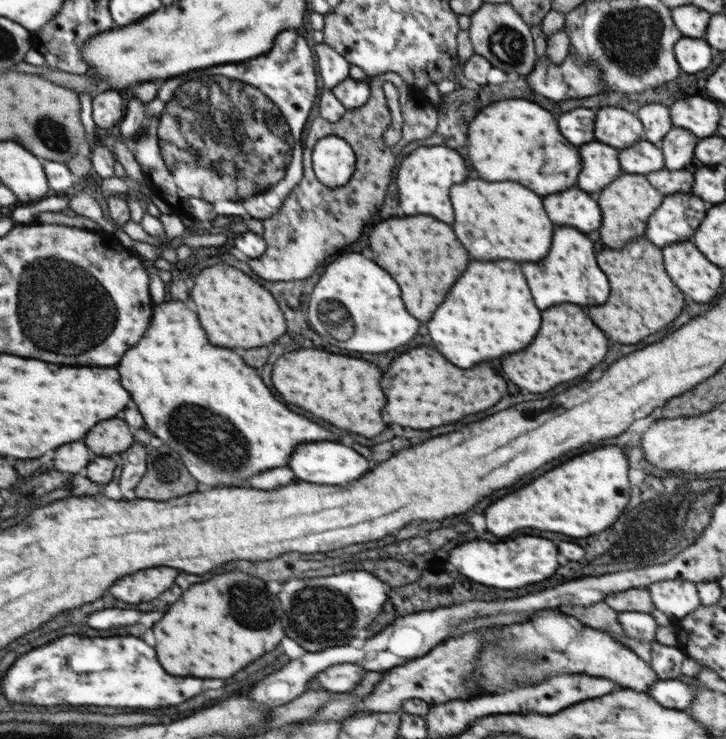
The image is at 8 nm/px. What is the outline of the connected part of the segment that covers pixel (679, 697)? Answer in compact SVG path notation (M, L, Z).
M679 678L659 680L648 692L663 707L686 711L695 699L695 686L685 683Z

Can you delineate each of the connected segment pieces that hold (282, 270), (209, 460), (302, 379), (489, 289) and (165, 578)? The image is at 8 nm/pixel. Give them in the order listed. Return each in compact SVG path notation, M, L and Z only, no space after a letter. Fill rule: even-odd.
M385 72L369 79L369 84L371 93L364 106L347 110L338 122L329 123L320 115L310 118L310 130L306 130L306 148L303 149L303 177L286 197L280 210L263 220L263 239L268 248L260 258L248 262L260 278L274 282L304 280L310 278L326 258L340 256L332 252L354 244L362 236L370 216L380 212L402 148L410 141L429 137L437 129L439 111L426 98L424 91L410 86L399 74ZM388 81L393 82L400 93L400 109L403 114L402 136L392 144L383 140L383 132L391 123L391 112L382 91L382 85ZM328 135L343 138L353 148L356 157L350 180L336 188L323 185L317 179L311 159L316 142Z
M167 299L158 306L150 334L146 334L146 338L142 338L126 358L122 358L118 370L122 370L126 390L134 394L134 402L140 408L146 426L154 430L156 438L174 446L174 450L182 454L182 462L190 466L190 474L208 486L240 484L256 472L286 466L290 454L302 442L332 440L332 432L280 404L262 378L256 376L256 370L236 352L212 346L196 320L196 312L180 300Z
M298 350L282 354L272 370L272 384L284 400L300 406L316 418L366 438L374 438L386 428L380 418L380 412L386 404L380 378L382 372L366 360L328 354L322 350Z
M502 260L502 262L470 262L466 272L452 286L450 294L436 310L432 320L428 322L428 334L432 336L438 352L448 358L458 368L472 368L482 360L498 358L502 354L524 350L540 330L540 310L534 306L530 296L530 288L526 286L526 278L520 270L520 264Z
M154 568L154 570L142 570L138 574L130 574L130 578L120 578L118 586L114 586L112 596L128 602L148 602L158 598L164 590L170 590L174 580L178 576L176 568Z

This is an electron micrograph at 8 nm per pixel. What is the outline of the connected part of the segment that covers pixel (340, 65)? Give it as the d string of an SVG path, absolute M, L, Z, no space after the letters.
M324 42L316 43L314 52L318 58L318 74L322 76L322 82L326 89L338 86L349 77L351 64L345 56L343 57Z

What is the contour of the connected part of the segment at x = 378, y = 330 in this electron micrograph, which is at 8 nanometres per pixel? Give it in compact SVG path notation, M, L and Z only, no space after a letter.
M356 252L344 254L326 266L326 274L314 286L308 306L312 328L330 344L352 352L382 354L396 350L412 340L420 328L420 322L406 312L394 278Z

